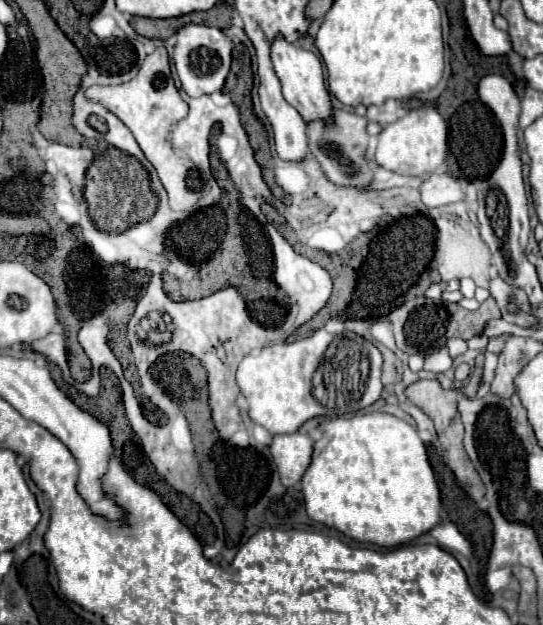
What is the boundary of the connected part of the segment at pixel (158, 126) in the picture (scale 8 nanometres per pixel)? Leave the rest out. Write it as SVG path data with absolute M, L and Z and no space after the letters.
M158 47L152 55L146 57L136 79L122 83L122 85L90 87L86 95L90 99L104 103L104 107L116 113L126 123L126 127L136 135L140 149L144 151L148 161L156 167L160 181L168 191L170 207L174 211L196 213L218 201L218 197L222 195L222 189L218 187L216 179L206 179L196 165L192 169L192 159L178 157L168 141L170 125L176 125L188 115L188 103L180 97L178 89L174 87L174 79L170 73L170 57L168 57L166 47Z

